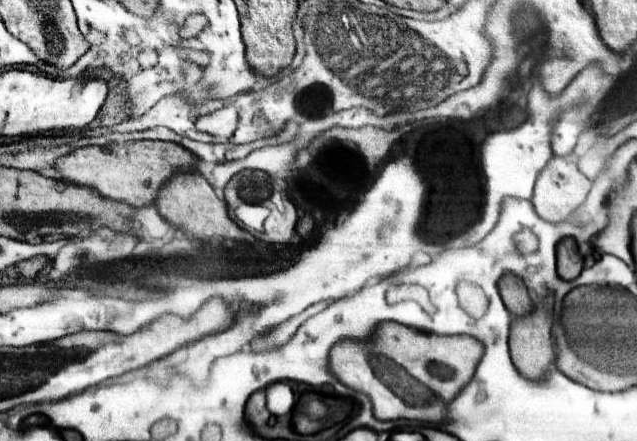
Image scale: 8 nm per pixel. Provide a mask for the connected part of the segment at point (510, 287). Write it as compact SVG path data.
M506 275L500 279L500 295L504 299L506 309L514 315L514 317L526 317L532 313L534 309L534 301L528 293L528 289L524 287L524 283L514 277L514 275Z

